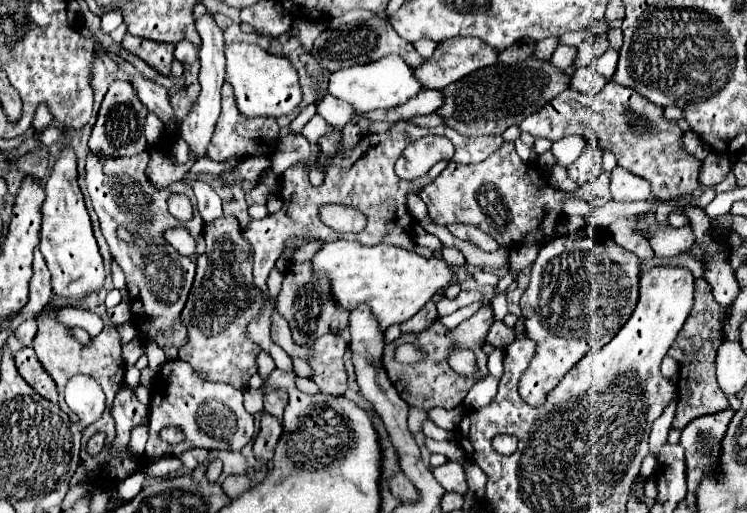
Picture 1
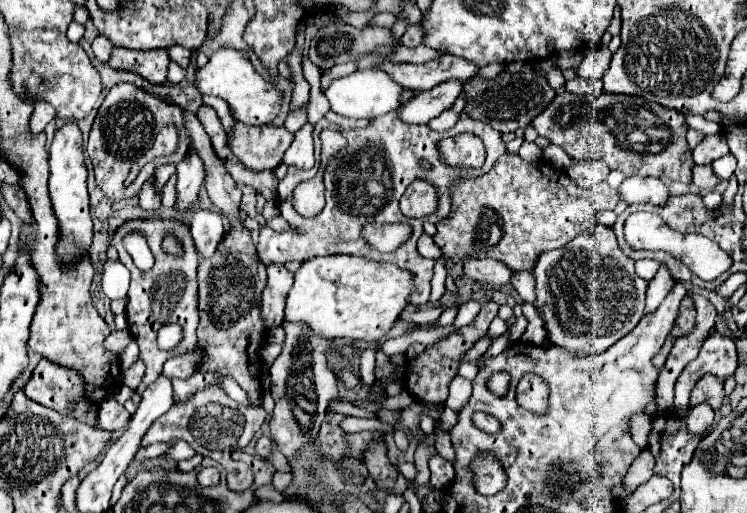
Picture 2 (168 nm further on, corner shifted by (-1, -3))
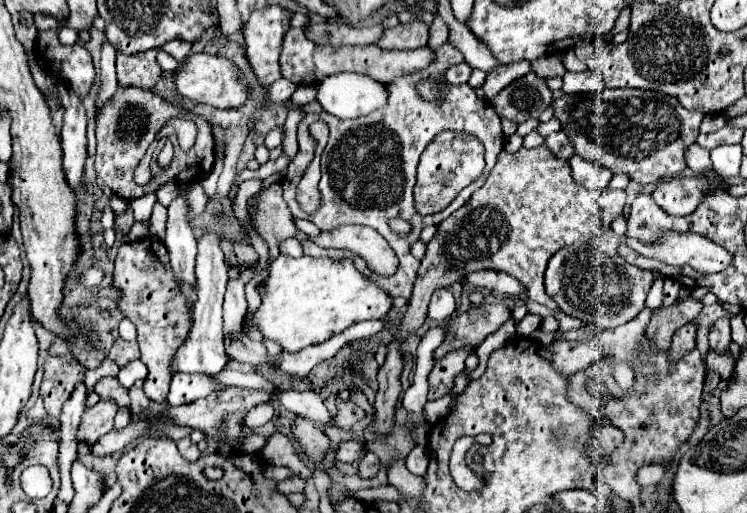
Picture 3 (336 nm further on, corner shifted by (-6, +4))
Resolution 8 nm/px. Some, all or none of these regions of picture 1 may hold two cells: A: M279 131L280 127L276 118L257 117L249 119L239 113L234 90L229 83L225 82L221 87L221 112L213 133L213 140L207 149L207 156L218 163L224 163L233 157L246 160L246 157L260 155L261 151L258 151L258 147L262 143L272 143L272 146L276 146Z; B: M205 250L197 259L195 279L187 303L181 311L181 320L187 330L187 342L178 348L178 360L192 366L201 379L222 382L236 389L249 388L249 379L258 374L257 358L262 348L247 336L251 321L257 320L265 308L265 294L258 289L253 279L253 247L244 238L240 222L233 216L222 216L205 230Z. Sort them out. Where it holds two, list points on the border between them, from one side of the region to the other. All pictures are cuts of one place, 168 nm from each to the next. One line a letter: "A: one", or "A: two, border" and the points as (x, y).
A: one
B: one

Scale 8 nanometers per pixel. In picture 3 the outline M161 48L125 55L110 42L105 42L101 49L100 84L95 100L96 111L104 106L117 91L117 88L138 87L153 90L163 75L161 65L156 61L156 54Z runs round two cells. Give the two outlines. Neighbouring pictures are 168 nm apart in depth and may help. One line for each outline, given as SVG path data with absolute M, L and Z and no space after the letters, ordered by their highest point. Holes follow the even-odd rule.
M105 42L101 49L100 61L100 84L98 85L98 93L95 100L96 111L104 106L114 95L118 88L118 79L115 67L117 49L113 48L110 42Z
M161 48L125 55L116 53L115 67L118 79L118 88L138 87L153 90L163 75L161 65L156 61L156 54Z

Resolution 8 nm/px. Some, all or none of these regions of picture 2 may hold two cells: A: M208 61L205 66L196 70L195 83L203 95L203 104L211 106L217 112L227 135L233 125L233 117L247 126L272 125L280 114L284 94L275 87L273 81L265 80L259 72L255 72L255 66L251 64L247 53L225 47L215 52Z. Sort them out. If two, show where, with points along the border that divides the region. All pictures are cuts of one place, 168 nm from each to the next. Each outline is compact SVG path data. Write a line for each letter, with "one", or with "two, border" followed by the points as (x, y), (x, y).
A: two, border (203, 95), (209, 94), (220, 97), (228, 105), (232, 117)

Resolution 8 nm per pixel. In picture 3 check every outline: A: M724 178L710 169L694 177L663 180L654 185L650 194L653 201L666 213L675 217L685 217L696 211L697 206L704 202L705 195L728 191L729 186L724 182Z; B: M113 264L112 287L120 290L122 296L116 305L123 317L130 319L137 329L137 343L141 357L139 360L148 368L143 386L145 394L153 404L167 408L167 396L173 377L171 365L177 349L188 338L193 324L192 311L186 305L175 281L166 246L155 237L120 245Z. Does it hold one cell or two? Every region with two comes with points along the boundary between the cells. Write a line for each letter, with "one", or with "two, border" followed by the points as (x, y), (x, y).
A: one
B: one

